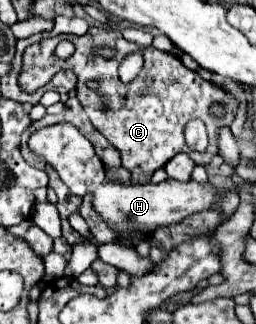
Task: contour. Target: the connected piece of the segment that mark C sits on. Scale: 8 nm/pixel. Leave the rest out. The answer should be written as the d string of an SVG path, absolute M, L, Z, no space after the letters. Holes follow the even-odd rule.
M91 27L81 37L77 37L77 35L65 35L65 37L75 43L75 53L65 61L55 57L55 45L61 41L61 35L41 39L39 43L33 43L25 49L23 67L19 73L19 87L21 87L21 91L35 93L45 83L49 83L57 71L71 69L79 79L77 99L81 101L81 105L83 105L87 117L91 119L91 123L95 125L95 129L101 131L109 139L109 143L121 153L123 167L131 173L133 185L149 183L155 169L163 167L167 163L167 159L175 157L177 153L187 153L197 165L209 165L209 161L215 155L219 155L217 139L219 139L221 127L217 127L217 121L209 115L209 105L219 101L219 103L225 103L233 113L237 113L239 99L233 93L225 91L223 87L219 87L211 81L205 81L203 77L199 77L197 71L187 69L181 63L181 59L177 59L175 55L171 55L167 51L159 51L155 47L139 47L137 43L123 39L121 33L117 33L117 31ZM99 47L113 49L113 57L105 59L103 55L95 53L95 49L99 49ZM137 49L145 57L143 71L131 83L123 83L117 75L117 67L127 53L137 51ZM89 79L99 79L101 85L97 91L87 87ZM191 119L201 119L207 125L209 147L203 153L191 151L185 143L183 129L185 129L185 123Z

